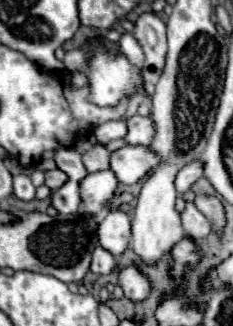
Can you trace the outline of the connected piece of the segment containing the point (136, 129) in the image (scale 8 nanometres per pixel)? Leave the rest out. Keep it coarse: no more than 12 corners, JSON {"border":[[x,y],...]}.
{"border":[[152,117],[128,119],[128,145],[150,145],[156,133]]}

